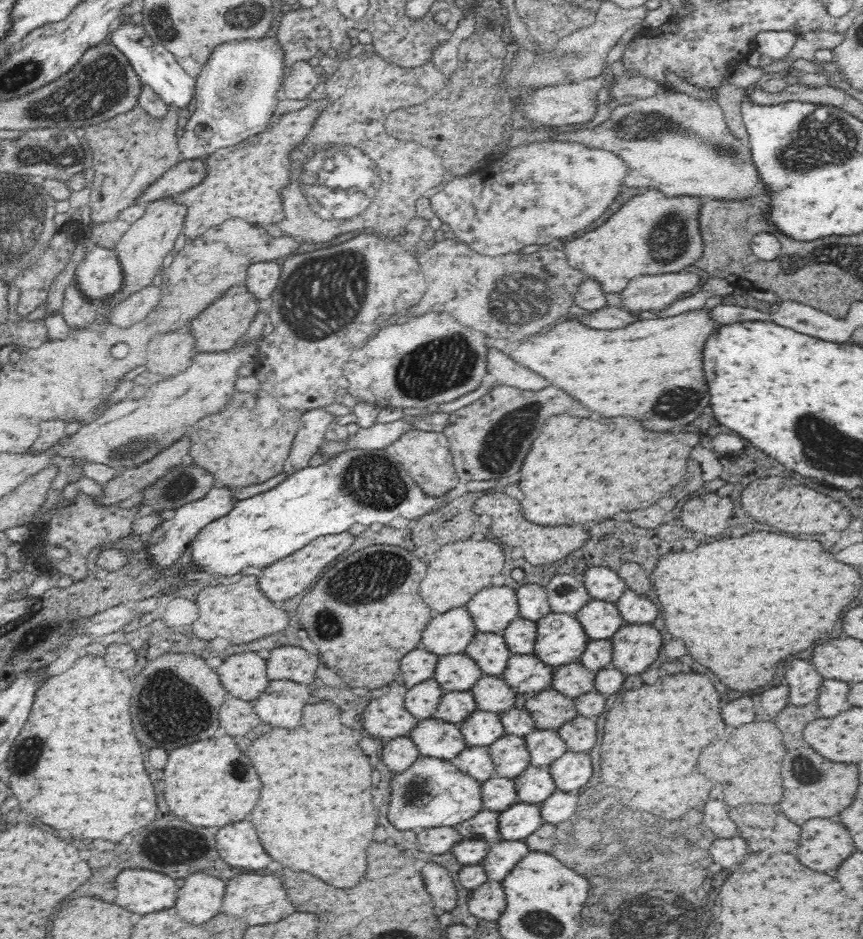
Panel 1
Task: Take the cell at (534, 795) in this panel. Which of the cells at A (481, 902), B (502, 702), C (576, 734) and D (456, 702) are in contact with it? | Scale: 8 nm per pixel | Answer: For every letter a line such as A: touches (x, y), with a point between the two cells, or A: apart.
A: apart
B: apart
C: apart
D: apart

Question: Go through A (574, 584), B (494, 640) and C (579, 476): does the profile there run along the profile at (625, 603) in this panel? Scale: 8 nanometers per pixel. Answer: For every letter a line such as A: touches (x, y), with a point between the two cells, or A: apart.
A: apart
B: apart
C: apart

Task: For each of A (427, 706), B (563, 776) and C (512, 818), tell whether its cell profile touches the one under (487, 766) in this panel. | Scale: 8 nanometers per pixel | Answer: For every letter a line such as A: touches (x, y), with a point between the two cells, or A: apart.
A: apart
B: apart
C: apart

